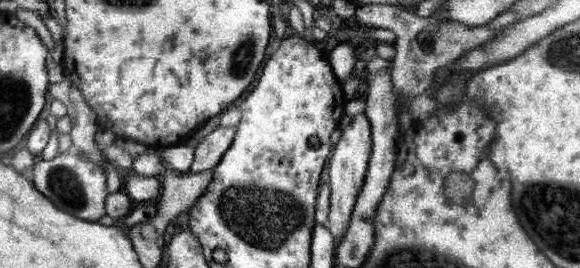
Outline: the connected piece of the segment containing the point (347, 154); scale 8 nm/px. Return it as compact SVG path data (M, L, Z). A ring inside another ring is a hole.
M359 114L344 120L345 127L341 133L341 139L333 145L332 153L329 156L329 187L330 210L326 228L333 234L333 237L344 237L349 227L352 211L363 185L369 158L372 152L372 138L370 121L366 115Z

